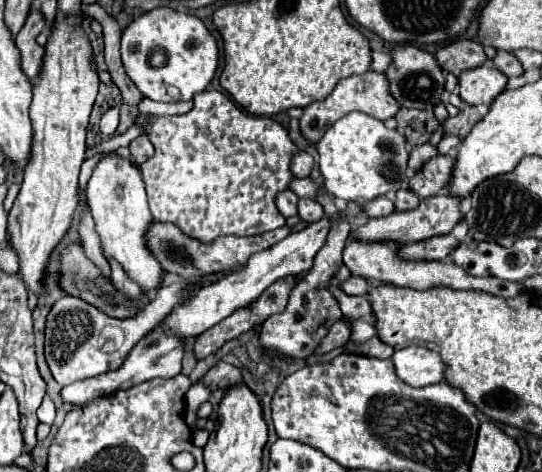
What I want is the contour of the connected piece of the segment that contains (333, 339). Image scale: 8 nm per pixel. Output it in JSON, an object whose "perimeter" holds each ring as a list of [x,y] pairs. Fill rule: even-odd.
{"perimeter":[[[338,320],[338,324],[334,324],[332,328],[330,328],[330,334],[322,340],[324,344],[322,344],[322,350],[318,350],[320,354],[324,354],[324,352],[330,352],[330,350],[334,350],[334,348],[340,348],[340,346],[344,346],[346,342],[348,342],[348,338],[350,338],[350,322],[346,322],[346,320]]]}

